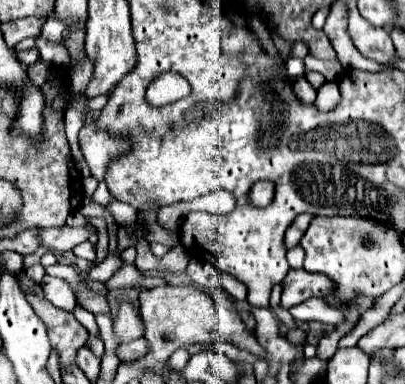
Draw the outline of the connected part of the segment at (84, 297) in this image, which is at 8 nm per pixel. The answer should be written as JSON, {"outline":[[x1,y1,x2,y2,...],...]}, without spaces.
{"outline":[[53,264,53,266,47,266,45,272,47,272,49,276,59,276,59,278,67,280,67,284,71,286,71,290,73,290,75,296,79,298,79,304,81,304,85,310,89,310,89,312,93,312,93,314,111,313,105,296,93,292,93,290,87,286,87,282,81,278,81,274,79,274,73,266]]}

